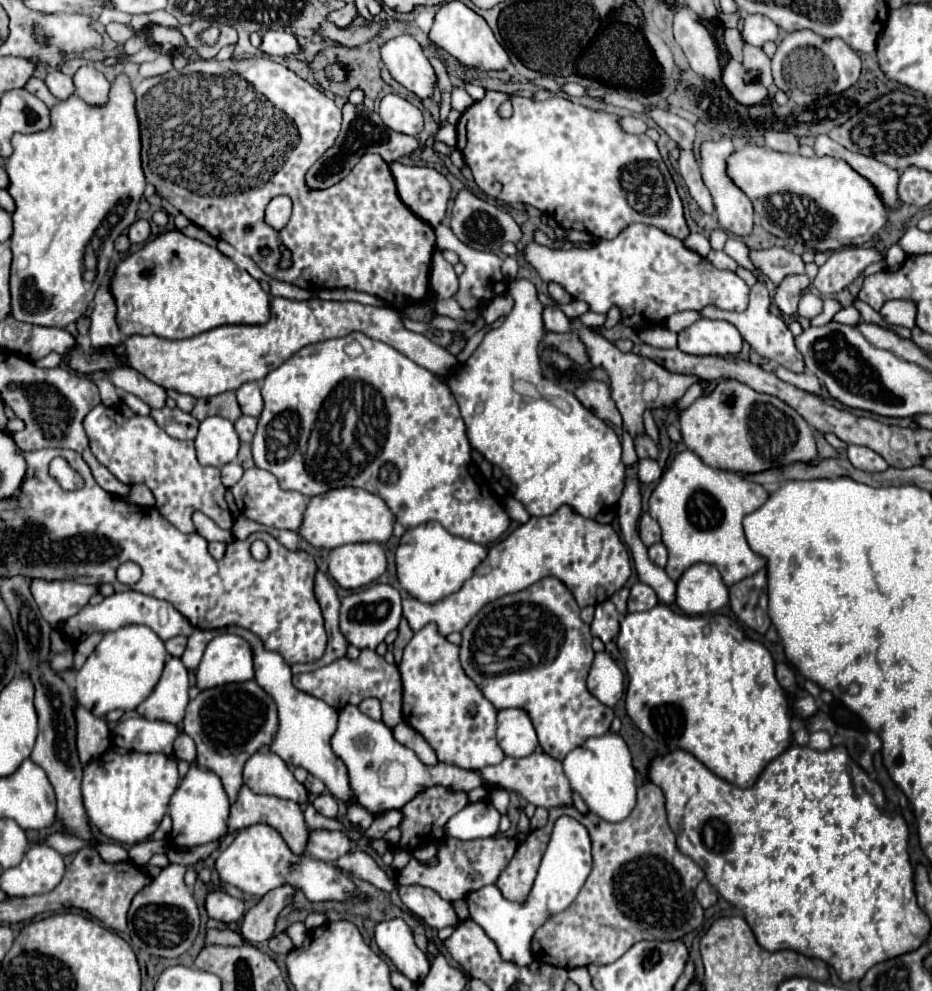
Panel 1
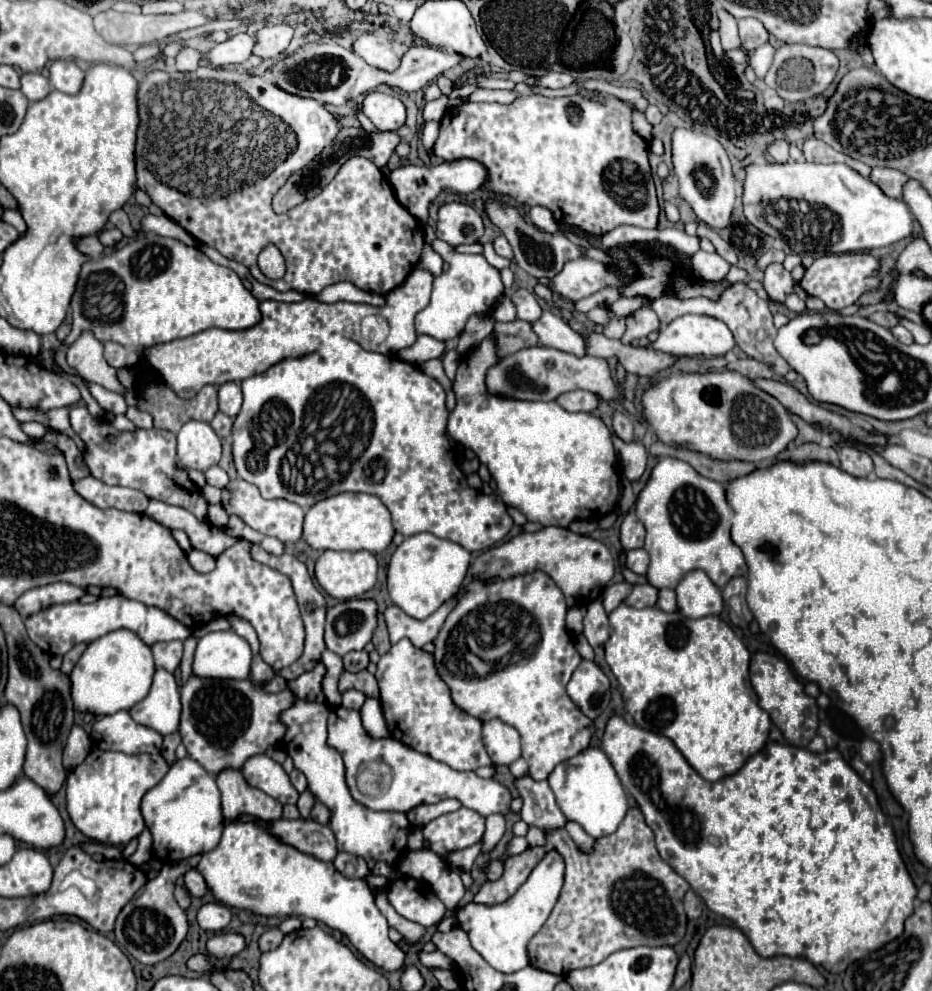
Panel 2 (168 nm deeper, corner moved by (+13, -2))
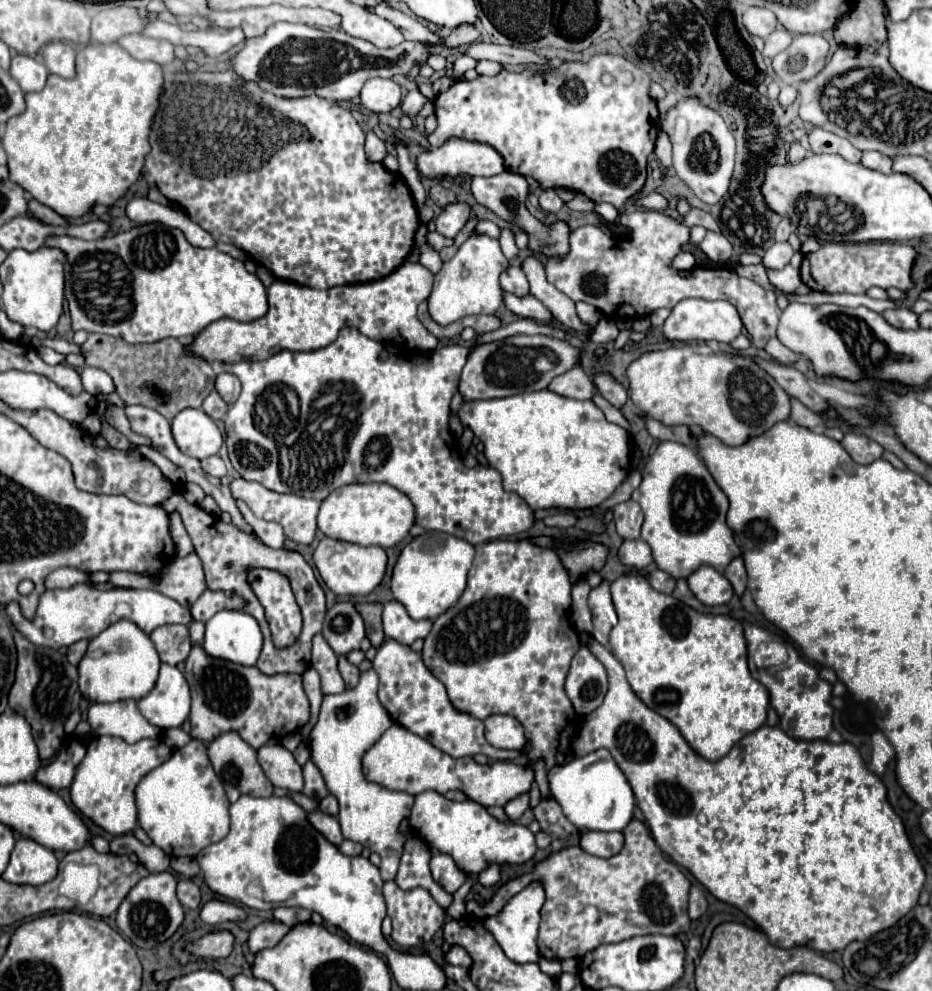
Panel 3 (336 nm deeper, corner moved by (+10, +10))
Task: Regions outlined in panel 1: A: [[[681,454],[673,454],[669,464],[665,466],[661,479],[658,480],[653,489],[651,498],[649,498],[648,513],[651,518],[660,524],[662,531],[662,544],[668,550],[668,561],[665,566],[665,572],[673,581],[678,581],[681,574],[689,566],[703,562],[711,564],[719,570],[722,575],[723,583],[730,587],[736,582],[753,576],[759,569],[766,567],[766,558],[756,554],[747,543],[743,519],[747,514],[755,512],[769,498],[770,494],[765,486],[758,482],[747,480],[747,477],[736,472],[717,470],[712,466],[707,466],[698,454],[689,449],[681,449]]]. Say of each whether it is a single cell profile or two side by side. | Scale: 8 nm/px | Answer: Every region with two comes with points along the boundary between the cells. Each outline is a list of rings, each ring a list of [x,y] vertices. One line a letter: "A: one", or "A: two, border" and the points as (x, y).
A: one

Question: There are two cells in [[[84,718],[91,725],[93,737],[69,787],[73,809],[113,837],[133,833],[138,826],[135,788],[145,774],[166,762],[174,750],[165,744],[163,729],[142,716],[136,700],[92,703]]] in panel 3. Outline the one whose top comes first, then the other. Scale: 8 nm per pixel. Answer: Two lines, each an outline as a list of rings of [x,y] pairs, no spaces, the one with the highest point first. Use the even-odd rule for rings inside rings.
[[[136,700],[92,703],[84,718],[89,721],[93,735],[114,736],[129,744],[164,737],[162,728],[153,726],[142,716]]]
[[[93,735],[69,787],[73,809],[113,837],[133,833],[138,826],[135,788],[145,774],[166,762],[173,751],[163,739],[143,739],[129,744],[122,738]]]

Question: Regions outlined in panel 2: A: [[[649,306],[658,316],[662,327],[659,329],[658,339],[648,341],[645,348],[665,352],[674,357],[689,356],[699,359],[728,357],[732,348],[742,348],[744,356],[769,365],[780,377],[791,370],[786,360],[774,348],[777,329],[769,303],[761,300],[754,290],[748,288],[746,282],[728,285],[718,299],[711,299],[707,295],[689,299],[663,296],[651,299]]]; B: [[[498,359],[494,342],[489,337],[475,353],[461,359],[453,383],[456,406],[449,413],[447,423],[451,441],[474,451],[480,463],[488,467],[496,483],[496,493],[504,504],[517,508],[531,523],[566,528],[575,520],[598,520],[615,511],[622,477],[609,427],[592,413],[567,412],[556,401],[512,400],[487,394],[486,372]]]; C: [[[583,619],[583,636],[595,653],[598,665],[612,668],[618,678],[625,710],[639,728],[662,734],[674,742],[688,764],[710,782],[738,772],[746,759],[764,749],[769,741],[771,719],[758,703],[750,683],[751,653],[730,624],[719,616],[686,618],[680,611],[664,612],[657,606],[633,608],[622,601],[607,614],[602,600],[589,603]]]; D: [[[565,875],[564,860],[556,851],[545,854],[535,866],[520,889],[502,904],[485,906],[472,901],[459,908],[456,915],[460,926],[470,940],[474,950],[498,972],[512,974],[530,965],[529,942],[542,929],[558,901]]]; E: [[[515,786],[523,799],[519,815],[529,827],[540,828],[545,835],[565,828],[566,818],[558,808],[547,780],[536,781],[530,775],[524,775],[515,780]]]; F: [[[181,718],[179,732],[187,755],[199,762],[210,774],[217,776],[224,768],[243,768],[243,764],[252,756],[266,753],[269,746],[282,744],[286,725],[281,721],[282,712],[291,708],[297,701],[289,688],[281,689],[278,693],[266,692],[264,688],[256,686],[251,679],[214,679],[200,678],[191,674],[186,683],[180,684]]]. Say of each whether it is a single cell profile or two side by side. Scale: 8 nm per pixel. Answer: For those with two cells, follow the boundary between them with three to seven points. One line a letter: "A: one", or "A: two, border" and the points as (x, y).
A: two, border (662, 326), (674, 317), (686, 313), (711, 315), (717, 317), (730, 330), (736, 347)
B: one
C: two, border (609, 615), (610, 632), (602, 648), (603, 660), (606, 665)
D: one
E: one
F: one

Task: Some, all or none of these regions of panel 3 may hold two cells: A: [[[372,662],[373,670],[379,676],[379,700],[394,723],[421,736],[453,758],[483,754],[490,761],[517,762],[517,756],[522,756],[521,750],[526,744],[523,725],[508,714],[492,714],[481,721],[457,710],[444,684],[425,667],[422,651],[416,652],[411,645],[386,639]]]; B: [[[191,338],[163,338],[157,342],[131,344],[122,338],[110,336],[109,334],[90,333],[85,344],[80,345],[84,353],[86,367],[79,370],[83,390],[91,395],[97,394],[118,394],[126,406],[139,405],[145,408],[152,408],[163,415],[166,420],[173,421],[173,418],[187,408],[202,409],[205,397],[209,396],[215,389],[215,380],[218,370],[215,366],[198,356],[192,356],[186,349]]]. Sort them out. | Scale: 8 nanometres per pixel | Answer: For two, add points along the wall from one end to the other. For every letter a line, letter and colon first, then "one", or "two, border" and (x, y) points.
A: two, border (484, 721), (483, 735), (493, 746), (516, 749), (520, 752)
B: two, border (86, 367), (93, 366), (104, 369), (112, 379), (116, 392)

